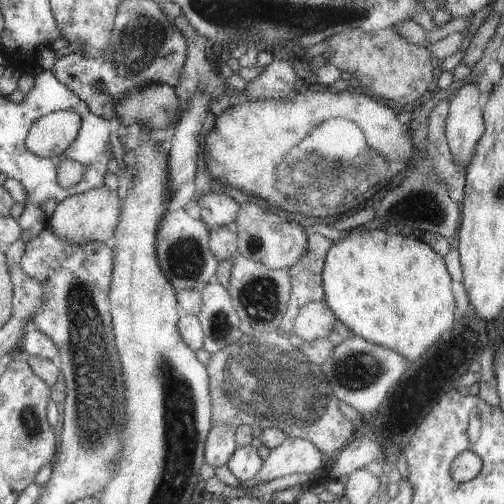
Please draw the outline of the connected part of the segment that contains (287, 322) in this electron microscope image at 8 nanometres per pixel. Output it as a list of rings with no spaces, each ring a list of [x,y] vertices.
[[[308,232],[306,250],[291,267],[288,268],[290,277],[290,294],[288,304],[278,326],[282,334],[289,334],[293,320],[298,311],[310,301],[322,301],[322,267],[329,248],[334,244],[321,234]]]

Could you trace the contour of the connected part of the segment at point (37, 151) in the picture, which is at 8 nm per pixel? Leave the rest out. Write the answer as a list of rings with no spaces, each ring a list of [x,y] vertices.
[[[75,110],[54,111],[32,123],[24,139],[24,148],[37,157],[59,156],[73,142],[80,128]]]

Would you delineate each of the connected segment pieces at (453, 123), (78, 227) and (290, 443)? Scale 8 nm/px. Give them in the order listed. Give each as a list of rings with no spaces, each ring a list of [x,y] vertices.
[[[475,81],[465,84],[448,104],[444,136],[452,160],[465,169],[472,160],[477,142],[484,130],[483,108],[488,98],[478,90]]]
[[[105,186],[94,187],[77,195],[57,202],[57,207],[48,220],[51,231],[68,243],[87,243],[90,241],[109,242],[113,235],[120,214],[120,200],[116,190],[108,190]]]
[[[285,437],[281,444],[269,451],[255,478],[263,483],[285,474],[303,472],[310,475],[321,467],[324,460],[325,458],[311,442],[299,437]]]

